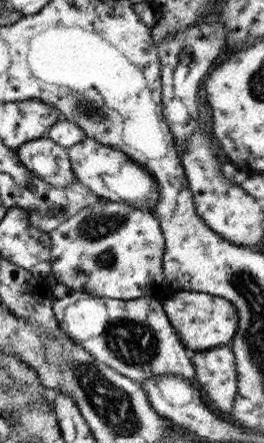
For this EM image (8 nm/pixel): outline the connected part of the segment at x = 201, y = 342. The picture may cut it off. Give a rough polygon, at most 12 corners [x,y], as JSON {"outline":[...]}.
{"outline":[[179,290],[161,300],[188,353],[231,346],[229,299]]}

